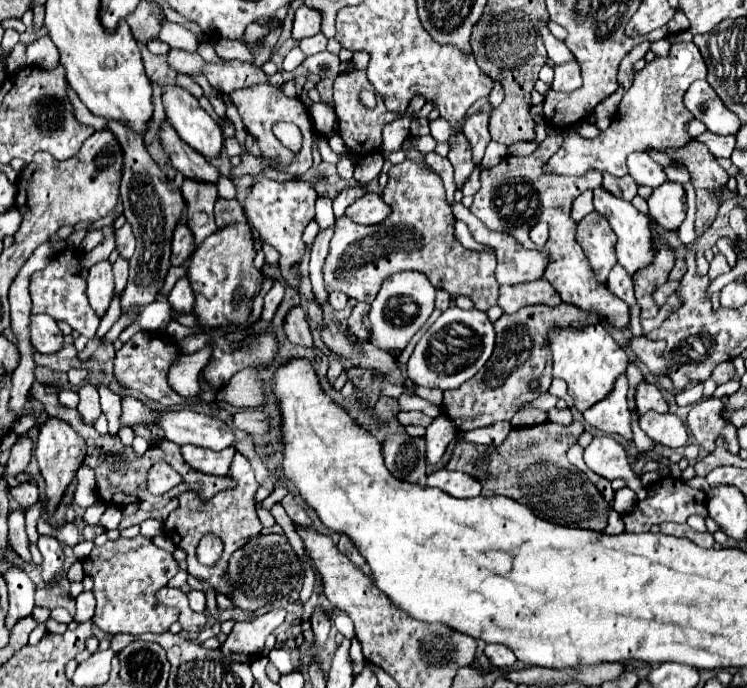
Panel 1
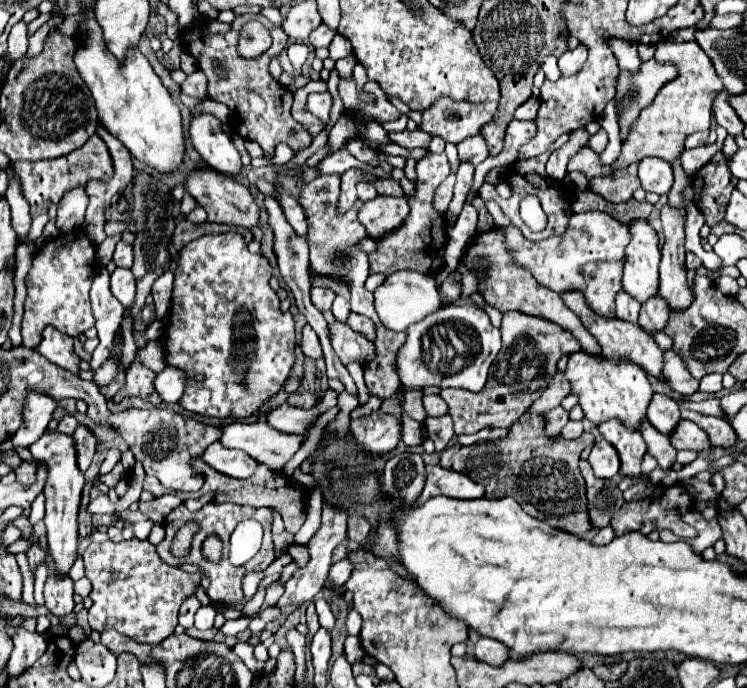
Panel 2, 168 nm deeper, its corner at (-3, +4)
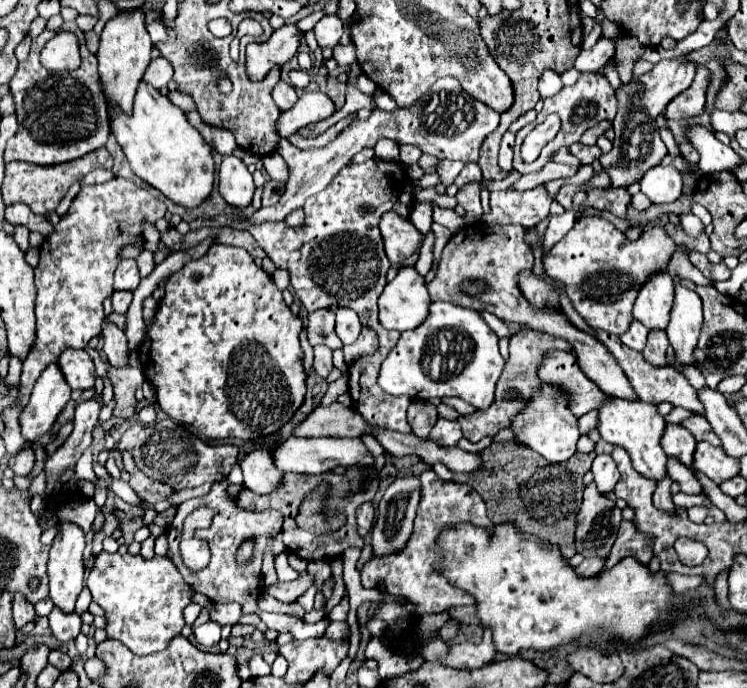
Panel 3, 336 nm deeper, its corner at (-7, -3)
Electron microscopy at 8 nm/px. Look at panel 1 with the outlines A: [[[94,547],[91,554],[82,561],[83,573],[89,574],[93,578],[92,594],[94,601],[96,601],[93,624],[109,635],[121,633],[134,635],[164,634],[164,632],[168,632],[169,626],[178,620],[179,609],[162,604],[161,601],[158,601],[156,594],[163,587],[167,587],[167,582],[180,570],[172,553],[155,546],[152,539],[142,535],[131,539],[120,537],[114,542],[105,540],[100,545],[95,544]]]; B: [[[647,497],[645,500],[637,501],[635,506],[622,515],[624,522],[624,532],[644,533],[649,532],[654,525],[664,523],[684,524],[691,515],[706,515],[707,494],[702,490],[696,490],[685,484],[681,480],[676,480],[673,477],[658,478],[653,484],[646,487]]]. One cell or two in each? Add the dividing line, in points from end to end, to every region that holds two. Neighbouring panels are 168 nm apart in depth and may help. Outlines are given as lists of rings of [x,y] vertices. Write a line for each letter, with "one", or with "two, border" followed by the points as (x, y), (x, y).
A: one
B: one

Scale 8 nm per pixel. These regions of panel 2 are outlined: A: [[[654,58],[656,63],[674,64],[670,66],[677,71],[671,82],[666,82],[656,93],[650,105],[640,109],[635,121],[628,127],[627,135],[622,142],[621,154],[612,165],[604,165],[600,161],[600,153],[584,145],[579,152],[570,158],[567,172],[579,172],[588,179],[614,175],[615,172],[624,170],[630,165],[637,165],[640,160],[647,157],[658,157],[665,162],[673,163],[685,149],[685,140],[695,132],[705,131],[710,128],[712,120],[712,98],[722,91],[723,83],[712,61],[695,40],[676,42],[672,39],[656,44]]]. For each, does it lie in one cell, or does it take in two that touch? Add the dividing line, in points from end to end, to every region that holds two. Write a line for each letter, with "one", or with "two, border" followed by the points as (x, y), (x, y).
A: one

